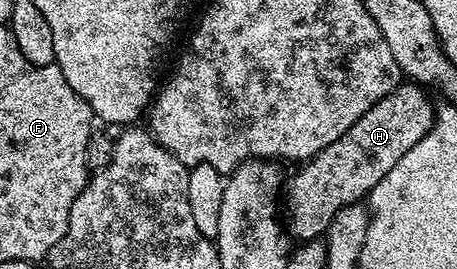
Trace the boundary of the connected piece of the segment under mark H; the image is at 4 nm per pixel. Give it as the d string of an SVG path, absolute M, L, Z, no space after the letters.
M414 81L400 82L386 97L377 101L377 105L369 109L369 113L362 115L343 136L333 141L333 145L321 149L321 153L317 153L300 166L303 168L292 177L291 184L288 187L286 184L285 187L285 199L287 195L285 223L290 234L292 231L299 241L318 240L326 236L334 215L343 206L359 203L370 196L371 190L381 181L381 177L385 177L385 173L389 173L389 169L393 169L393 165L397 165L397 161L401 161L401 157L405 157L405 153L409 153L409 149L413 149L413 145L417 145L417 141L421 141L421 137L425 137L435 124L437 107L436 104L431 104L431 99L426 94L430 95Z

